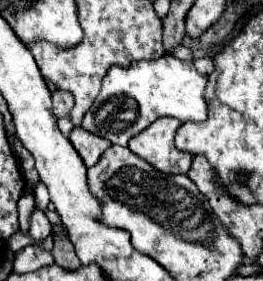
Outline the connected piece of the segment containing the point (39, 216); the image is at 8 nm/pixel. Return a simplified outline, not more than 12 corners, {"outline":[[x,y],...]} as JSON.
{"outline":[[43,211],[31,215],[29,235],[41,247],[43,237],[51,235],[51,223]]}

